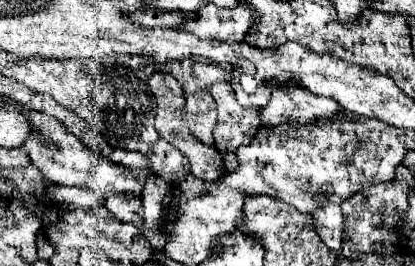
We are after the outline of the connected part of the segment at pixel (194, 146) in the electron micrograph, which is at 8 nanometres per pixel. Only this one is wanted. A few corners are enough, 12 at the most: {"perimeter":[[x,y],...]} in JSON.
{"perimeter":[[168,73],[148,81],[156,131],[202,181],[224,173],[222,155],[186,127],[182,83]]}

